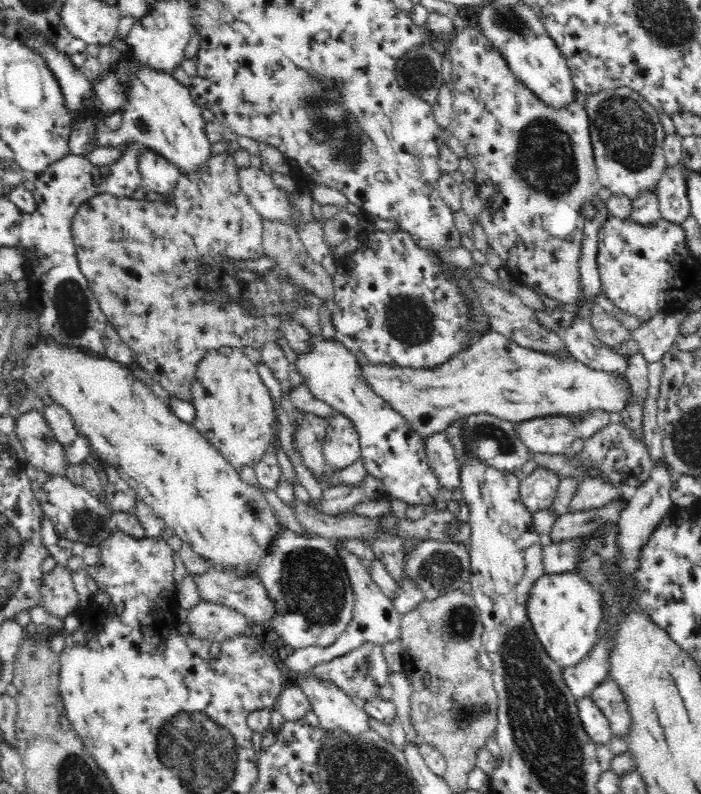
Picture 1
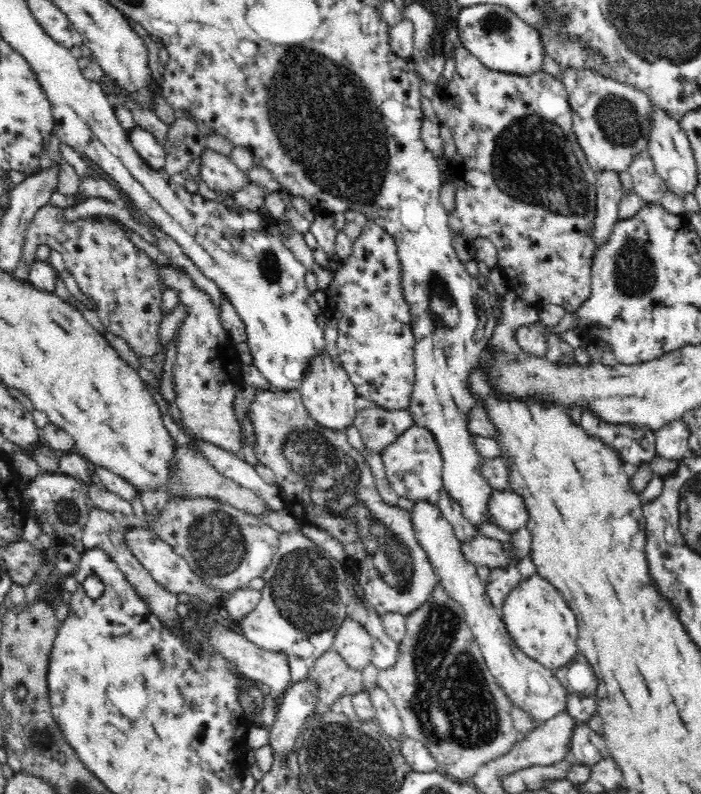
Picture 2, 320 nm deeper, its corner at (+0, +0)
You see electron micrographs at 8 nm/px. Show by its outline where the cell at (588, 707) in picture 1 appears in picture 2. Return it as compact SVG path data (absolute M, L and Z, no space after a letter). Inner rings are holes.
M577 722L573 726L569 755L582 765L598 764L609 757L609 750L604 737L596 734L586 722Z

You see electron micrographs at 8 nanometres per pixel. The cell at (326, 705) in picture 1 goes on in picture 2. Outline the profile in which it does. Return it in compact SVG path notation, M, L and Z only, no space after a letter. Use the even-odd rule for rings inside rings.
M192 612L190 615L198 615L200 621L206 621L208 631L210 631L210 643L212 643L220 653L224 653L226 657L234 659L240 673L244 674L252 681L266 684L270 688L269 693L266 695L266 698L264 698L264 709L262 710L259 719L260 725L263 725L264 728L268 728L268 732L270 732L275 720L274 699L280 694L284 694L285 689L288 688L291 683L291 669L288 657L282 655L280 652L272 652L257 647L246 637L233 632L230 629L228 630L228 627L225 628L216 621L210 621L210 619L199 613Z

